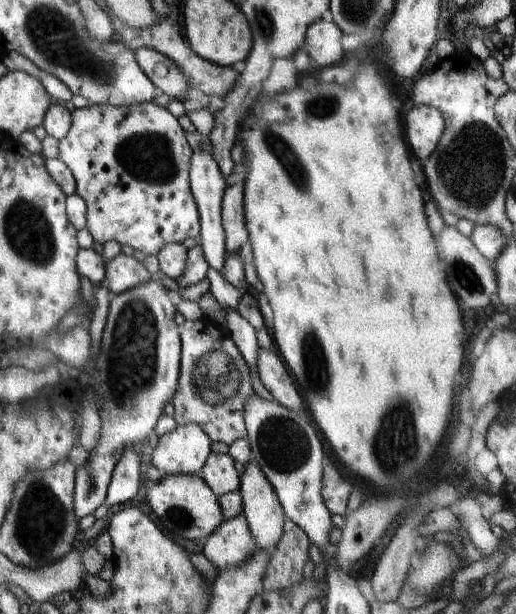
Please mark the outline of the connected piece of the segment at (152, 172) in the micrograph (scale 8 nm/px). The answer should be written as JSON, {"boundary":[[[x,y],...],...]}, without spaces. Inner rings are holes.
{"boundary":[[[153,102],[130,107],[91,105],[71,112],[69,133],[59,140],[59,159],[73,172],[75,193],[87,206],[86,229],[98,244],[114,240],[148,256],[157,255],[167,244],[199,238],[200,217],[189,183],[193,150],[184,132],[178,118]]]}

